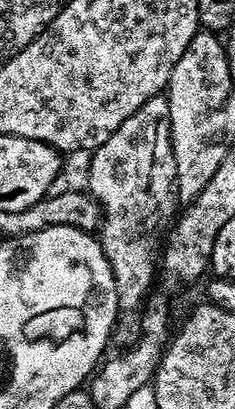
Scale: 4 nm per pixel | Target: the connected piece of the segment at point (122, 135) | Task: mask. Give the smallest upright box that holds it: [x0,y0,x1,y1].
[86,96,178,311]

